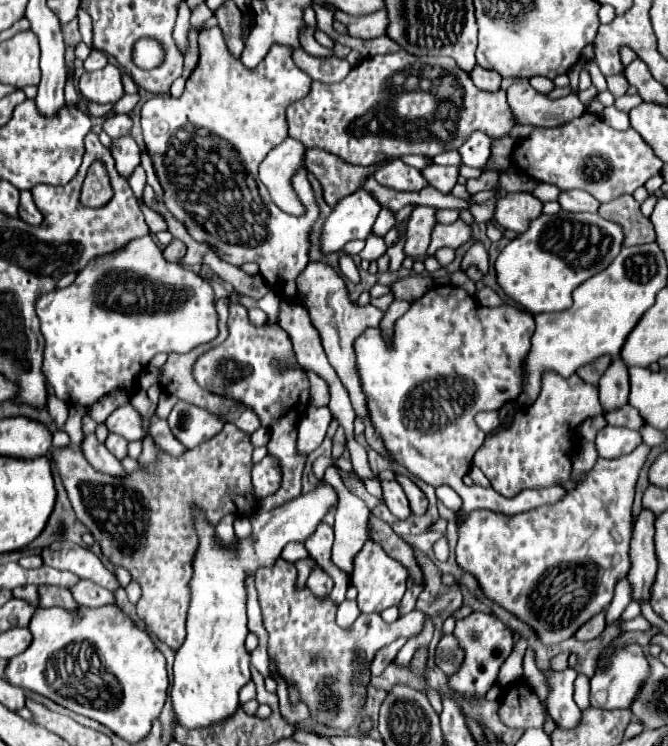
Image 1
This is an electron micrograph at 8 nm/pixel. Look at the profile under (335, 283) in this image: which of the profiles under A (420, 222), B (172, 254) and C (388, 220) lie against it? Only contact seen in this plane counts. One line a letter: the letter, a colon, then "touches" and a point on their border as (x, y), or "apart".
A: apart
B: apart
C: apart

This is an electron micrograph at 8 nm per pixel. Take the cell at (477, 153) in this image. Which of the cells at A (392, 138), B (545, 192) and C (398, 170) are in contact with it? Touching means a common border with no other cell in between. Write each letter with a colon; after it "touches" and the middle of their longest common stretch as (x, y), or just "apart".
A: touches (472, 134)
B: apart
C: apart

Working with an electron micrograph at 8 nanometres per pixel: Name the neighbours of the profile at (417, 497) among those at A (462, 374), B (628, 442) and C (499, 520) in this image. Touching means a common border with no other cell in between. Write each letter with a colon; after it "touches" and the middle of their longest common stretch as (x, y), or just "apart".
A: touches (408, 474)
B: apart
C: apart

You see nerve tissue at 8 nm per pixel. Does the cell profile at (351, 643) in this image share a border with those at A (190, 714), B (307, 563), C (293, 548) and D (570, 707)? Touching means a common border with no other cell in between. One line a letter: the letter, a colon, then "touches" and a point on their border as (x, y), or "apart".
A: touches (267, 566)
B: touches (297, 578)
C: touches (286, 560)
D: apart

